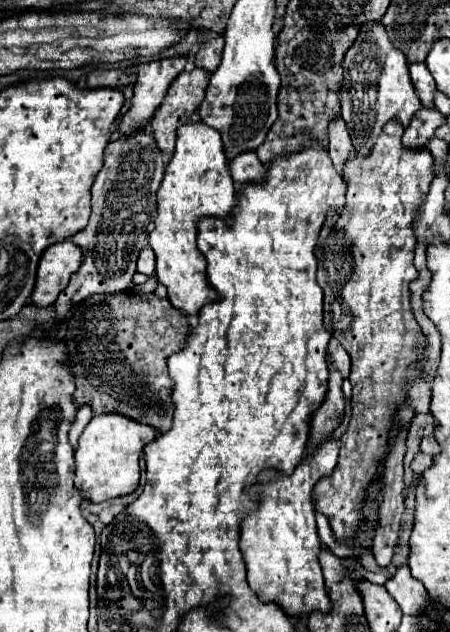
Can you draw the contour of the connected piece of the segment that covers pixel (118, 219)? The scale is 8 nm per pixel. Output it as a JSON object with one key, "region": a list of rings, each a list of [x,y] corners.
{"region":[[[148,125],[132,131],[130,135],[122,135],[118,141],[110,141],[106,147],[106,155],[104,155],[104,167],[98,173],[94,185],[92,185],[92,215],[88,225],[78,231],[72,241],[78,243],[78,247],[84,253],[82,259],[82,267],[78,269],[78,273],[72,275],[68,287],[58,295],[56,301],[56,313],[58,319],[66,315],[66,311],[86,299],[88,295],[94,293],[116,293],[116,291],[128,291],[130,287],[134,287],[132,283],[132,275],[136,271],[136,259],[138,253],[148,247],[148,233],[154,229],[154,215],[156,215],[156,191],[158,185],[162,181],[162,173],[164,173],[164,155],[158,149]]]}

